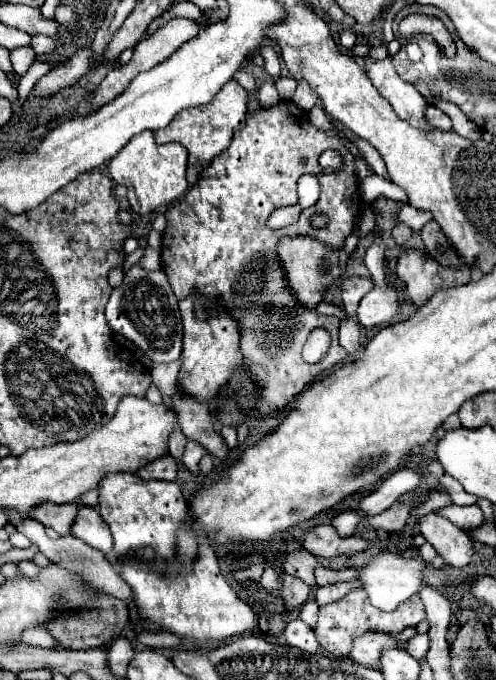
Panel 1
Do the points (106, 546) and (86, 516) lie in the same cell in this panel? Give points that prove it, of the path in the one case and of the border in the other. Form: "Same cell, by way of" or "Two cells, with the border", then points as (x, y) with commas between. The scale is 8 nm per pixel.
Same cell, by way of (96, 523)

